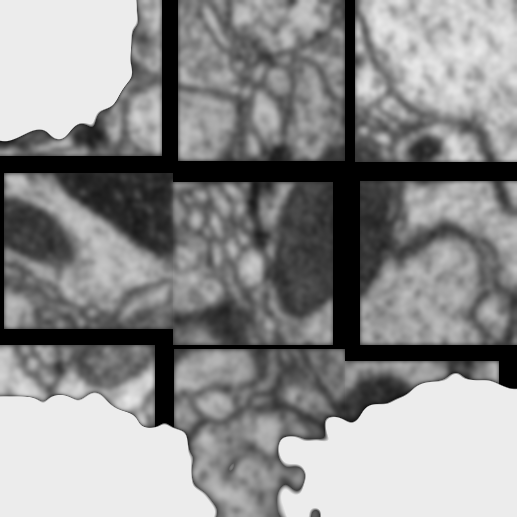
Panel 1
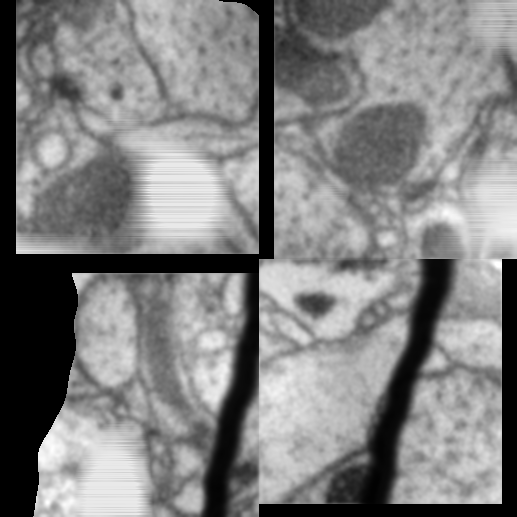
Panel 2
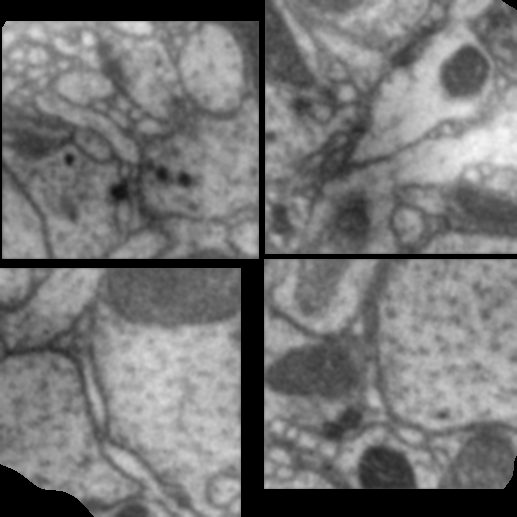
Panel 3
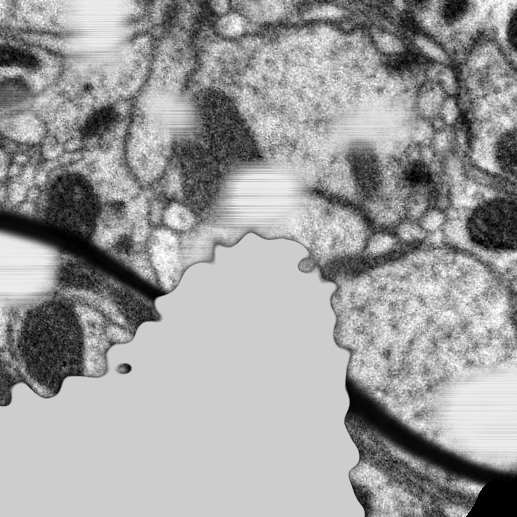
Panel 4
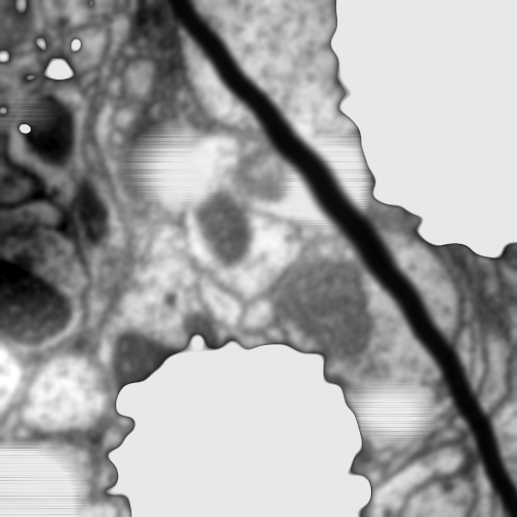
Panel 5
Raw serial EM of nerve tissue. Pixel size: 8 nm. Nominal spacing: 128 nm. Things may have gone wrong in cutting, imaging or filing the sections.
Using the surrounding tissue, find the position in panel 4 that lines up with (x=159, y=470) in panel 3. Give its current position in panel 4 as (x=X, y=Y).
(x=380, y=57)

